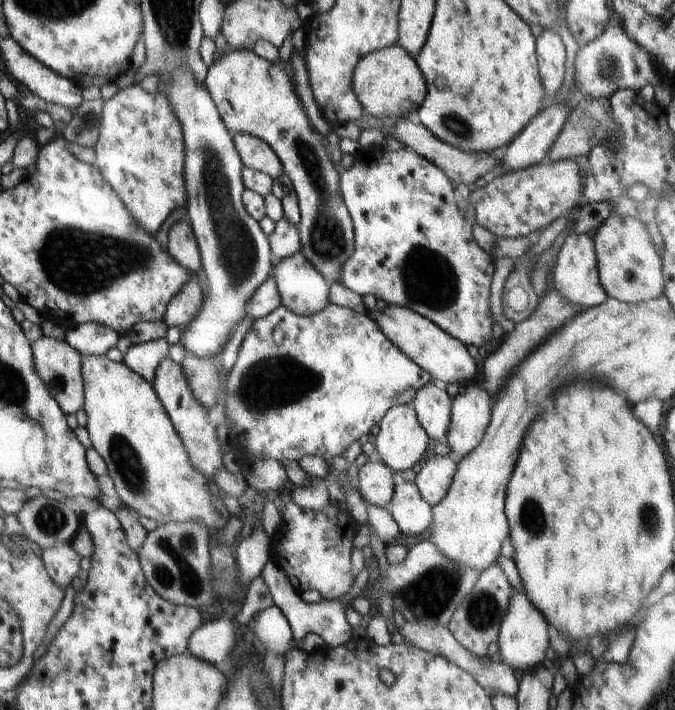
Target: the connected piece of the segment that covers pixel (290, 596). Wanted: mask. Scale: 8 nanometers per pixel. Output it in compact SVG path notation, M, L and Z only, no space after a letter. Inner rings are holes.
M272 560L264 565L261 575L268 583L273 604L284 613L284 616L287 616L298 649L302 649L300 645L302 638L304 638L306 634L312 634L312 632L318 634L318 636L324 640L325 646L330 648L348 644L350 639L354 637L354 629L349 625L345 613L345 608L348 605L352 606L352 601L347 604L344 604L344 601L340 601L340 599L334 599L333 601L322 600L318 603L305 602L302 600L301 595L296 592L296 589L289 583L285 572L282 571L279 566L276 566Z

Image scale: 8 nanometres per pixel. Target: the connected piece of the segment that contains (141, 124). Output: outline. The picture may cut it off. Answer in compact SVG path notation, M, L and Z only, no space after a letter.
M138 85L120 89L112 98L105 100L102 109L102 120L95 150L95 165L102 173L104 180L126 205L134 220L146 232L154 235L162 226L170 209L185 207L187 196L183 179L184 141L180 123L172 112L172 107L165 97L162 88L149 93Z

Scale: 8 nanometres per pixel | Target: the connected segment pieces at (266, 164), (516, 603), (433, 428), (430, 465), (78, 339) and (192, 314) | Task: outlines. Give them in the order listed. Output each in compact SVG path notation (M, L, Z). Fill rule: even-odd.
M231 132L231 137L244 167L260 171L272 180L282 175L282 163L268 143L246 133Z
M514 587L509 596L508 608L502 617L498 635L498 646L502 662L509 664L513 670L525 670L542 664L546 658L546 650L550 646L548 640L548 623L540 611L532 606L528 597Z
M440 383L424 385L412 399L411 407L415 410L420 426L435 442L444 442L451 421L450 395Z
M435 454L425 460L417 475L413 476L421 497L433 507L444 500L452 484L457 462L449 456Z
M82 323L65 330L65 341L84 356L106 355L120 337L109 326L98 323Z
M192 274L191 279L168 303L163 321L168 327L191 323L202 310L203 298L199 277L196 274Z

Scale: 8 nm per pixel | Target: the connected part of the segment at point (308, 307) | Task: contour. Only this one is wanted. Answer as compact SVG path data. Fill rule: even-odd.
M301 251L275 262L271 276L272 274L279 292L281 306L293 315L309 317L319 313L326 305L330 304L328 301L330 282L316 270L316 267Z

